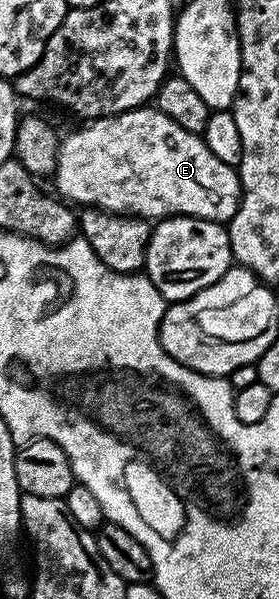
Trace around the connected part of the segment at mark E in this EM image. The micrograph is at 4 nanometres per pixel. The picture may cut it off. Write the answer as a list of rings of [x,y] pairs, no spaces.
[[[141,107],[115,117],[95,118],[85,129],[65,136],[54,174],[55,192],[76,207],[104,209],[129,217],[163,219],[165,217],[197,217],[227,223],[240,206],[240,175],[233,166],[222,163],[205,143],[203,136],[191,134],[174,123],[156,107]]]

